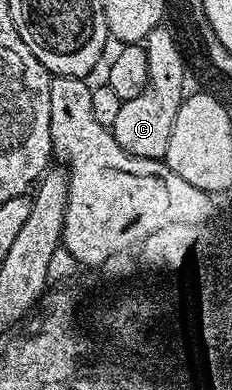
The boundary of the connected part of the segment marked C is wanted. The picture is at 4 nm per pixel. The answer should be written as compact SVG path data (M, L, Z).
M151 33L146 39L145 48L149 59L147 82L141 95L133 95L133 99L124 101L111 133L129 155L158 161L167 156L169 135L173 135L173 119L177 119L177 111L183 102L183 84L188 83L189 72L183 65L183 58L175 53L175 46L167 33Z

